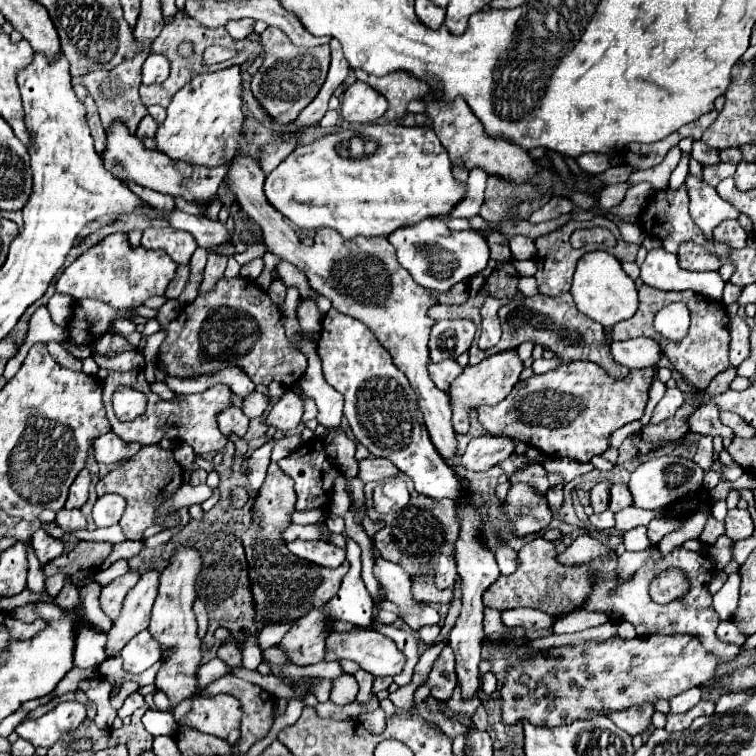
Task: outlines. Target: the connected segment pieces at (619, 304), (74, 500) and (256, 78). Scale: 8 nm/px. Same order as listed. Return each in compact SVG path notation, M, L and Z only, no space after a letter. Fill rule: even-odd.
M606 251L586 253L578 261L570 293L574 297L578 311L582 311L596 323L602 323L604 329L610 329L616 323L630 319L638 311L638 291L634 281L624 273L620 261Z
M84 469L80 471L78 479L72 483L70 493L68 493L68 501L66 501L66 509L80 509L86 499L88 499L88 487L90 487L90 471Z
M268 27L260 35L262 47L264 47L264 63L258 69L256 75L252 75L250 91L258 105L264 109L264 113L274 123L292 123L300 111L318 95L326 73L330 65L330 47L318 45L318 47L294 47L294 43L288 39L286 33L282 33L276 27Z

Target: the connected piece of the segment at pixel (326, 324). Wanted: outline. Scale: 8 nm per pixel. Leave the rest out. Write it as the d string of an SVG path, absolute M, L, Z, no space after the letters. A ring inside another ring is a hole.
M330 309L322 319L318 355L324 365L324 379L344 395L344 417L354 437L372 457L390 459L414 481L416 491L426 497L456 499L462 495L462 481L456 471L444 463L428 437L414 389L364 323Z

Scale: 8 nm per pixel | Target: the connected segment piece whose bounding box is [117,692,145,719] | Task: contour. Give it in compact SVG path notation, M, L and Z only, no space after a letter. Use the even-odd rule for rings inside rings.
M134 692L126 699L126 702L124 702L122 707L117 711L117 716L120 719L130 717L134 713L134 711L136 711L136 709L139 709L144 704L144 696L137 692Z

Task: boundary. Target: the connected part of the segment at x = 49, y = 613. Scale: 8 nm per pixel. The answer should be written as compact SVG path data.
M36 603L36 609L42 619L58 619L64 615L64 609L54 603Z

